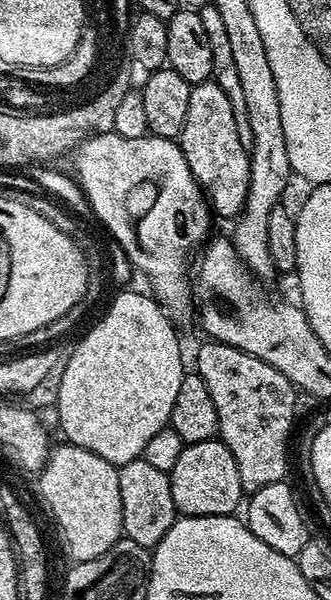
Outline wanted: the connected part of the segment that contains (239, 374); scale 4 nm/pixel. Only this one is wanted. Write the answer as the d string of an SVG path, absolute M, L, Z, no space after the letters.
M205 342L198 348L197 375L205 380L218 410L218 430L236 458L242 487L247 493L281 484L290 468L290 435L294 432L294 407L300 399L294 384L276 366L239 348Z

